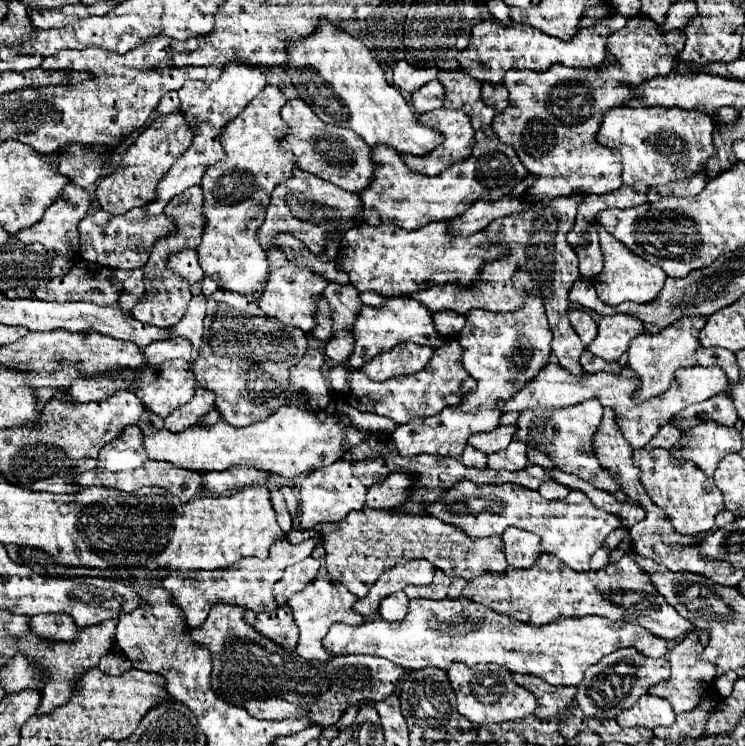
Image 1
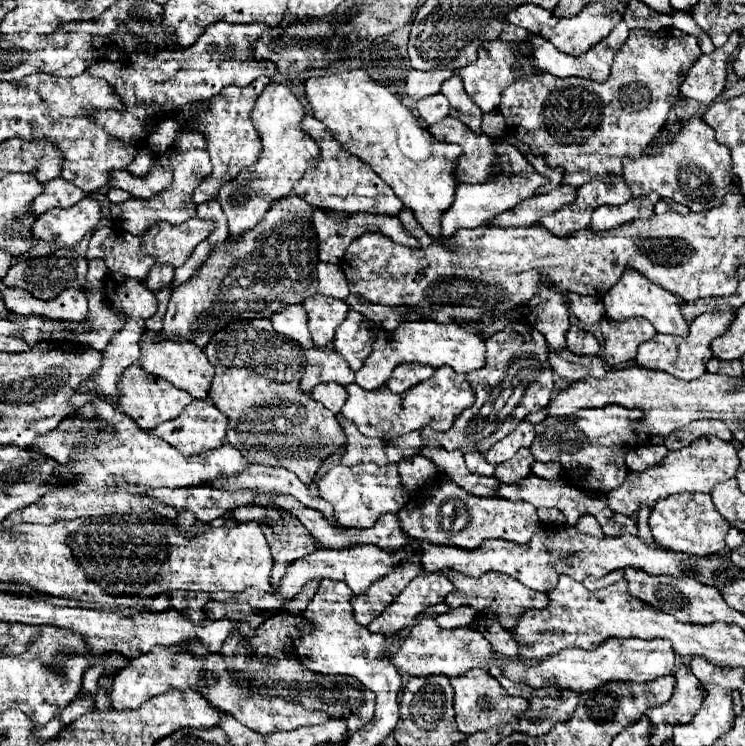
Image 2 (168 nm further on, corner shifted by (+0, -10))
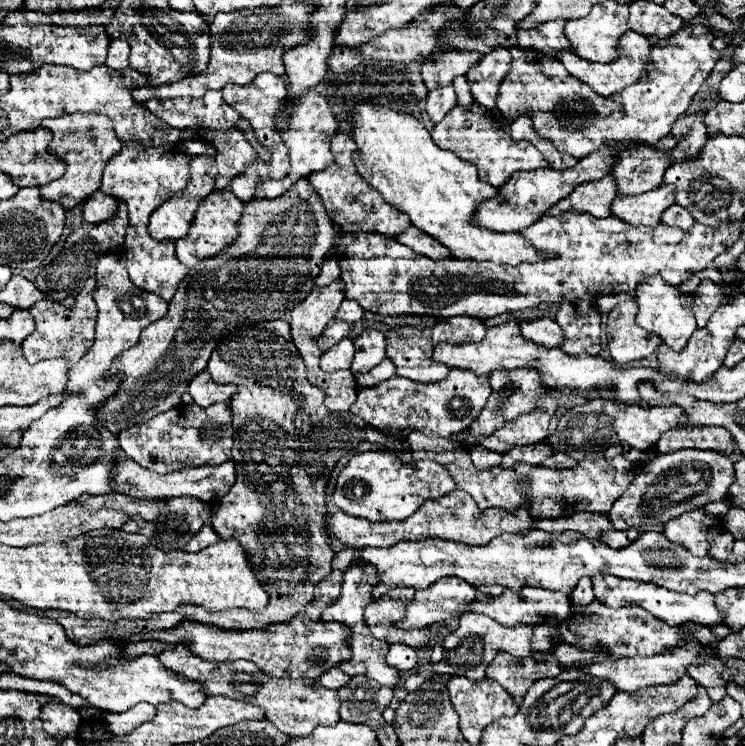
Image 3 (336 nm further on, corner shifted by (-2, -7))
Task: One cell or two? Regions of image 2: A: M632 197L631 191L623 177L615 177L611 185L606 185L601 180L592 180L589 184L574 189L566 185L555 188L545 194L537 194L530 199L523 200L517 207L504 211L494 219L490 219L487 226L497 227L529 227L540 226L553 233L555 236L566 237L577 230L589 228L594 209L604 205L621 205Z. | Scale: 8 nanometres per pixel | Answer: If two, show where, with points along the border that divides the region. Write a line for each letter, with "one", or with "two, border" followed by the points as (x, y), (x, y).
A: two, border (577, 189), (572, 202), (544, 215), (534, 224)

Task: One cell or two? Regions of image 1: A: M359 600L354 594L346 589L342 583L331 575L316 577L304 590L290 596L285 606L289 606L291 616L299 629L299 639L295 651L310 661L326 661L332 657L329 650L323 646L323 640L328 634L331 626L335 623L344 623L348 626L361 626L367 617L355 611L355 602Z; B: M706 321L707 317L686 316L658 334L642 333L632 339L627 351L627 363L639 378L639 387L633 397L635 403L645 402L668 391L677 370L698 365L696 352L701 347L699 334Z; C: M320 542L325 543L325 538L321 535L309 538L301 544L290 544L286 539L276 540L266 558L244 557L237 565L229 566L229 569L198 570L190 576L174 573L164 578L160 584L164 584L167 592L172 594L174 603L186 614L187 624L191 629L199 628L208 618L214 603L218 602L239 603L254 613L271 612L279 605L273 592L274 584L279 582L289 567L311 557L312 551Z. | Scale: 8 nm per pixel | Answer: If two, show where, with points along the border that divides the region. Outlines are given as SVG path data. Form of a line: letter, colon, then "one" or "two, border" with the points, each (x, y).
A: one
B: one
C: one

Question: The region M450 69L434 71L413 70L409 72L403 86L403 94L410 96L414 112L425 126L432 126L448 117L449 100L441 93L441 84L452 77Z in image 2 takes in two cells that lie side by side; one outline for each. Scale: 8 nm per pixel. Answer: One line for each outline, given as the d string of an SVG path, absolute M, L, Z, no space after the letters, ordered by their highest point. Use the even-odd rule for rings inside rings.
M437 69L434 71L413 70L409 72L403 86L403 94L410 96L412 104L426 96L441 93L441 84L452 77L450 69Z
M442 93L417 100L413 108L419 120L429 127L448 117L450 112L449 100Z

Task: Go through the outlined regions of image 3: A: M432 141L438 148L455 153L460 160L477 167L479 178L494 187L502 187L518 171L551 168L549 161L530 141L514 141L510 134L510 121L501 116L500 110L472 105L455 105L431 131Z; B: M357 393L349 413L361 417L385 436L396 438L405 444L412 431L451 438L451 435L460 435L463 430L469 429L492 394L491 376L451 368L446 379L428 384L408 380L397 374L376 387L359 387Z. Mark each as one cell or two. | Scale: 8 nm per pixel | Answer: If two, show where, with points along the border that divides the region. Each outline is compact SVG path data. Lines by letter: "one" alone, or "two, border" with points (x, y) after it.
A: one
B: one

